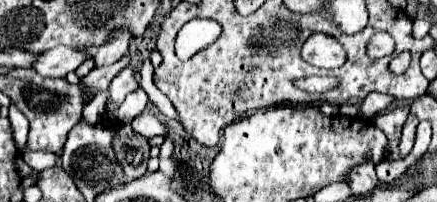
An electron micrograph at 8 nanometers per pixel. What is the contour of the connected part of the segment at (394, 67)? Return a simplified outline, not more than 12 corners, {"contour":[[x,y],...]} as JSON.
{"contour":[[409,53],[391,59],[393,73],[405,73],[411,63]]}

